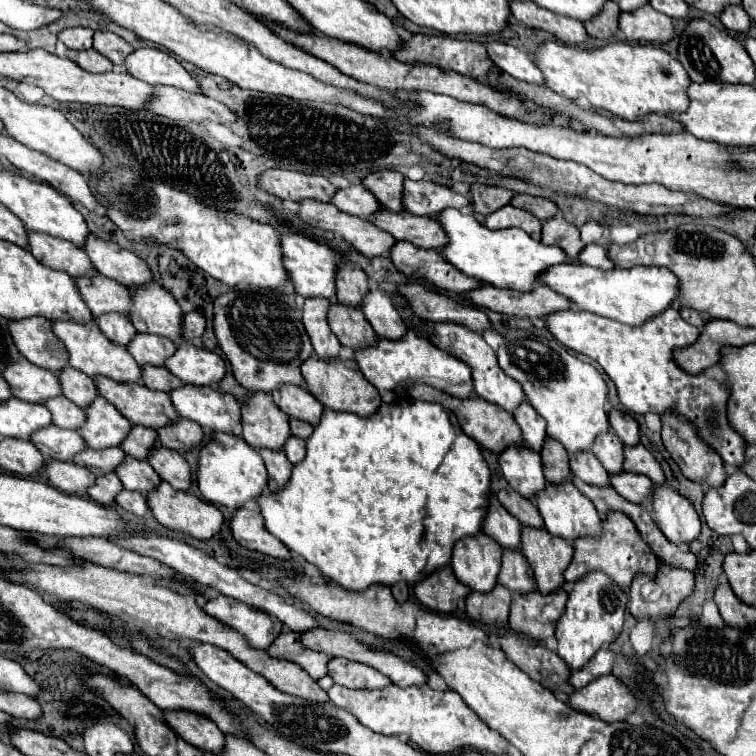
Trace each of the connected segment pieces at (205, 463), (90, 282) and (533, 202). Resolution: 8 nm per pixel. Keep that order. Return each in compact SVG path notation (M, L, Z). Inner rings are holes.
M215 432L211 442L207 442L199 452L197 486L205 500L237 510L247 500L257 500L257 496L263 494L263 488L267 488L267 470L259 452L251 448L241 436Z
M103 274L77 276L75 286L95 318L105 312L129 312L129 290L119 282L105 278Z
M515 194L513 200L511 200L511 204L515 208L523 208L523 210L533 212L539 220L549 220L549 218L553 218L559 212L559 208L557 208L555 202L551 202L547 198L529 196L529 194Z

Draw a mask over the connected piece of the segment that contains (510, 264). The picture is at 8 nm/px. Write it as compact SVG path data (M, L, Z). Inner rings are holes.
M455 208L443 210L437 216L437 220L449 234L449 244L445 248L441 248L439 252L467 276L473 276L473 278L493 284L497 288L531 292L535 288L535 284L539 284L539 278L545 270L549 270L555 264L575 262L575 260L569 260L561 248L535 242L521 228L505 228L505 230L493 232L493 230L485 228L483 224L477 224L471 214L463 214L461 210L455 210Z

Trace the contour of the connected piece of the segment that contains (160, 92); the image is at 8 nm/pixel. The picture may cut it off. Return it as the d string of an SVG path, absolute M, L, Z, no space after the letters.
M155 86L155 96L149 104L149 110L153 114L171 120L193 122L193 124L203 124L203 122L233 124L237 120L237 116L225 104L213 98L197 96L193 92L181 92L179 88L165 88L165 86Z

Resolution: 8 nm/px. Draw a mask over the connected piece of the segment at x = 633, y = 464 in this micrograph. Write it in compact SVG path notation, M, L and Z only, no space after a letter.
M637 444L631 448L625 446L623 462L625 462L625 470L629 470L629 472L641 472L657 484L665 482L665 476L663 476L659 462L653 458L653 454L643 444Z

